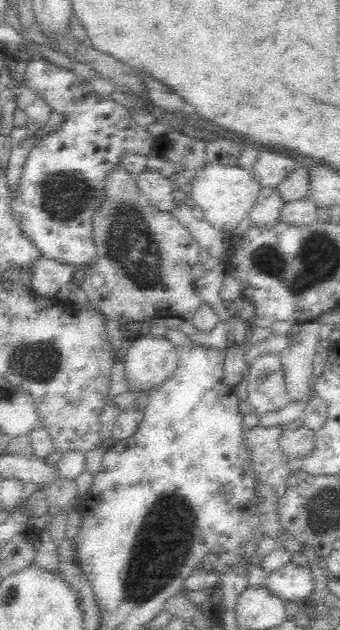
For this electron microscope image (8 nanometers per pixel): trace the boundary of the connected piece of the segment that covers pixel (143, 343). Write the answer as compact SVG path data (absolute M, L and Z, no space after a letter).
M149 334L139 336L131 343L131 349L122 354L125 378L129 391L148 393L161 385L177 365L177 347L164 337Z

